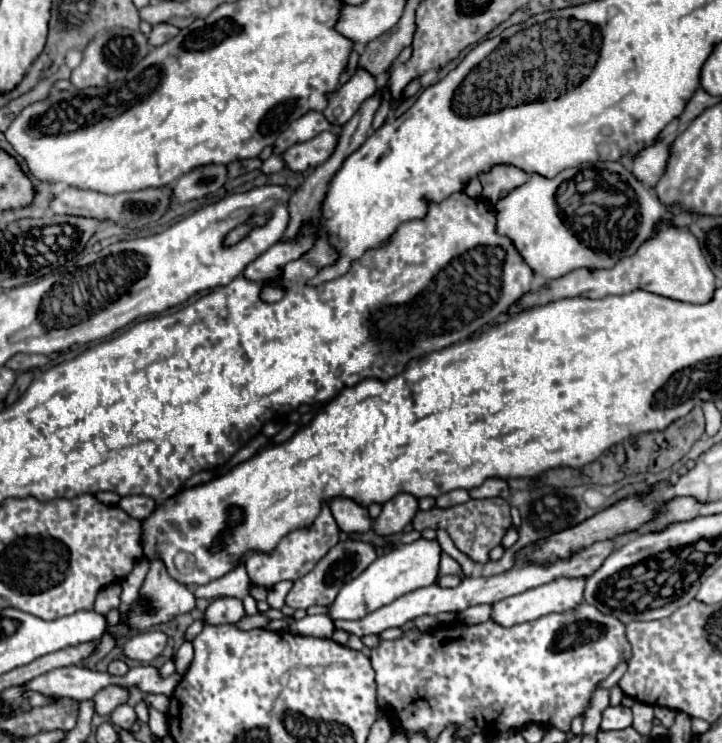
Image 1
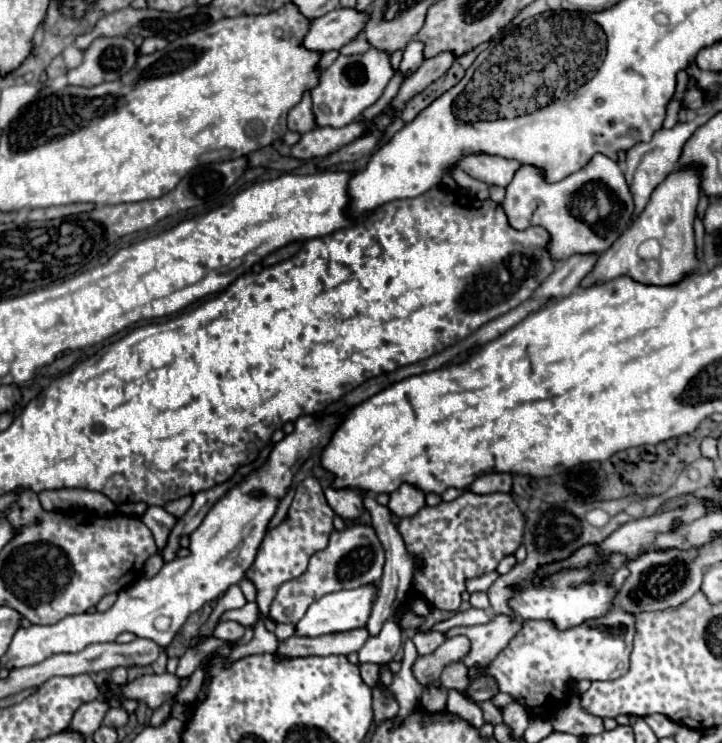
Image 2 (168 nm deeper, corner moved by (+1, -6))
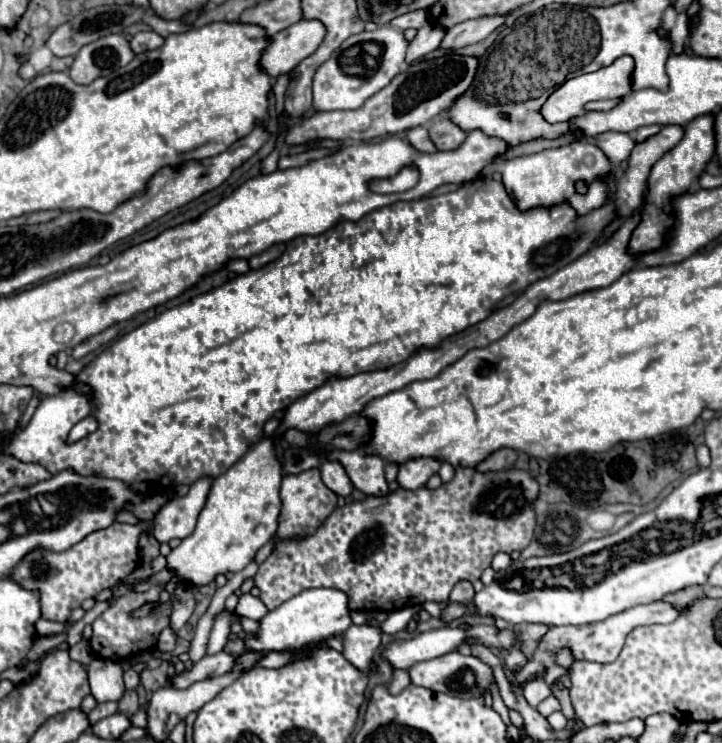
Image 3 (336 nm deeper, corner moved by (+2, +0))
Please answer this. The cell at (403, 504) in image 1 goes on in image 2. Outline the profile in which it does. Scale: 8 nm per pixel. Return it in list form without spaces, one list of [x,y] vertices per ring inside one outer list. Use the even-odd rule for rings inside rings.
[[[401,484],[389,500],[389,510],[395,516],[413,516],[425,506],[425,492],[413,484]]]

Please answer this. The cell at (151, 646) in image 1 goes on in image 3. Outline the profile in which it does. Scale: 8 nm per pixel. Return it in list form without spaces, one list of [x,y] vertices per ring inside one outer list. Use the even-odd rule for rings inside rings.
[[[164,628],[164,630],[158,634],[156,648],[162,650],[162,652],[172,652],[174,646],[176,646],[176,636],[170,632],[170,628]]]

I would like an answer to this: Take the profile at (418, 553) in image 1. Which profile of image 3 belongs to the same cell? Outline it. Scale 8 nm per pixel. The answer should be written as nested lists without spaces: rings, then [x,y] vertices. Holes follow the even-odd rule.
[[[304,590],[298,596],[290,598],[276,610],[268,612],[260,620],[260,632],[252,638],[244,638],[246,650],[284,650],[284,648],[298,648],[310,642],[318,642],[332,634],[342,634],[352,624],[348,596],[342,590]]]

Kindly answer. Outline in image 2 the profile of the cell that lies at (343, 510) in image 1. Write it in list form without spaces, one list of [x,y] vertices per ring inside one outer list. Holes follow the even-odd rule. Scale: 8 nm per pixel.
[[[325,488],[325,498],[329,506],[339,514],[343,520],[355,520],[363,514],[365,506],[361,504],[361,496],[355,490],[349,488]]]

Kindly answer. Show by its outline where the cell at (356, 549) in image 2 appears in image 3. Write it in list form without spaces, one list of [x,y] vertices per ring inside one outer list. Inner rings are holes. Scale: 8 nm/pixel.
[[[456,468],[454,480],[448,484],[442,484],[436,490],[420,488],[420,490],[410,492],[410,490],[398,488],[394,494],[390,492],[384,498],[364,498],[362,502],[352,502],[352,504],[346,504],[344,508],[336,508],[312,536],[308,536],[304,540],[294,540],[288,544],[278,544],[276,550],[260,564],[260,568],[254,576],[254,584],[258,586],[260,600],[266,604],[268,610],[274,610],[276,606],[284,604],[288,598],[292,598],[304,590],[310,590],[310,588],[338,588],[348,594],[350,610],[362,610],[362,612],[376,612],[376,610],[392,612],[392,610],[400,610],[400,608],[408,608],[408,606],[420,606],[430,600],[448,600],[452,588],[458,582],[462,582],[462,580],[476,582],[480,578],[480,574],[490,566],[494,554],[498,554],[498,552],[510,554],[514,550],[524,550],[530,544],[534,526],[536,526],[536,516],[534,516],[534,508],[532,508],[532,502],[536,500],[536,496],[538,496],[538,482],[534,478],[530,478],[530,474],[526,474],[524,470],[510,468],[510,470],[502,470],[502,472],[480,474],[474,468]]]

